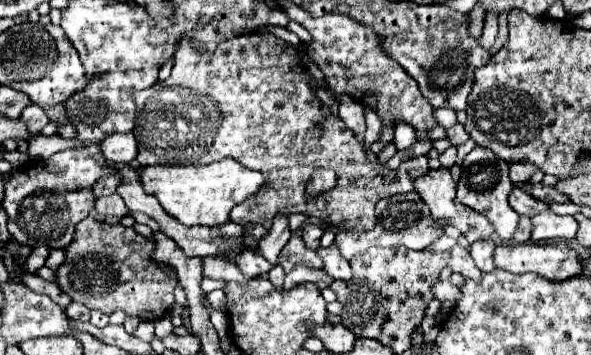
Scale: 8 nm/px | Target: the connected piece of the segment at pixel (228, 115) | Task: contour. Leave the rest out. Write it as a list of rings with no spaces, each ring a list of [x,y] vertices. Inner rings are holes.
[[[260,32],[260,38],[258,36],[236,36],[236,38],[230,38],[230,40],[222,40],[222,44],[218,44],[218,48],[214,50],[214,54],[206,54],[206,52],[196,52],[196,48],[194,48],[194,44],[190,44],[188,40],[186,40],[186,36],[182,38],[182,42],[178,42],[178,52],[174,54],[174,68],[172,68],[172,74],[170,74],[170,78],[168,80],[164,80],[164,82],[156,82],[152,88],[146,88],[146,90],[140,90],[140,92],[136,92],[134,94],[134,102],[136,102],[136,126],[134,126],[134,136],[136,136],[136,140],[138,140],[138,164],[140,166],[150,166],[150,164],[210,164],[210,162],[218,162],[218,160],[222,160],[222,158],[234,158],[234,160],[238,160],[240,164],[244,164],[246,168],[250,168],[250,170],[258,170],[258,172],[262,172],[264,176],[266,176],[265,180],[268,182],[272,182],[267,184],[265,182],[264,186],[246,199],[246,202],[242,202],[242,204],[238,204],[238,206],[234,206],[230,212],[230,221],[236,222],[236,224],[242,224],[242,226],[246,226],[248,222],[250,224],[256,224],[256,226],[266,226],[266,228],[270,228],[270,224],[272,224],[272,218],[278,214],[278,212],[306,212],[306,214],[310,214],[310,216],[314,216],[316,218],[326,218],[326,220],[330,220],[332,224],[346,224],[346,226],[350,226],[350,228],[374,228],[374,224],[376,224],[376,216],[374,216],[374,206],[376,206],[376,202],[380,202],[380,200],[384,200],[384,198],[390,198],[390,196],[394,196],[394,194],[408,194],[408,192],[412,192],[414,190],[414,182],[416,182],[416,178],[420,178],[420,176],[424,176],[430,168],[428,168],[428,158],[426,156],[420,156],[420,158],[408,158],[398,170],[390,170],[390,168],[386,168],[384,164],[382,166],[372,166],[370,162],[368,162],[368,158],[366,158],[366,154],[364,154],[364,146],[356,140],[356,136],[354,136],[354,132],[350,130],[350,128],[346,128],[346,124],[340,120],[340,116],[338,114],[322,114],[320,112],[320,98],[314,94],[314,90],[310,88],[310,84],[308,84],[308,78],[304,76],[304,72],[302,72],[302,68],[300,68],[300,58],[298,58],[298,54],[296,54],[296,48],[294,46],[290,46],[290,44],[286,44],[284,40],[280,40],[280,38],[276,38],[274,34],[270,34],[270,32]],[[168,90],[178,90],[178,102],[166,102],[166,92]],[[316,168],[332,168],[334,172],[336,172],[336,176],[338,176],[338,182],[336,182],[336,186],[330,190],[330,192],[326,192],[324,196],[318,196],[318,198],[308,198],[305,194],[305,186],[306,182],[310,180],[312,177],[312,172],[316,170]]]

